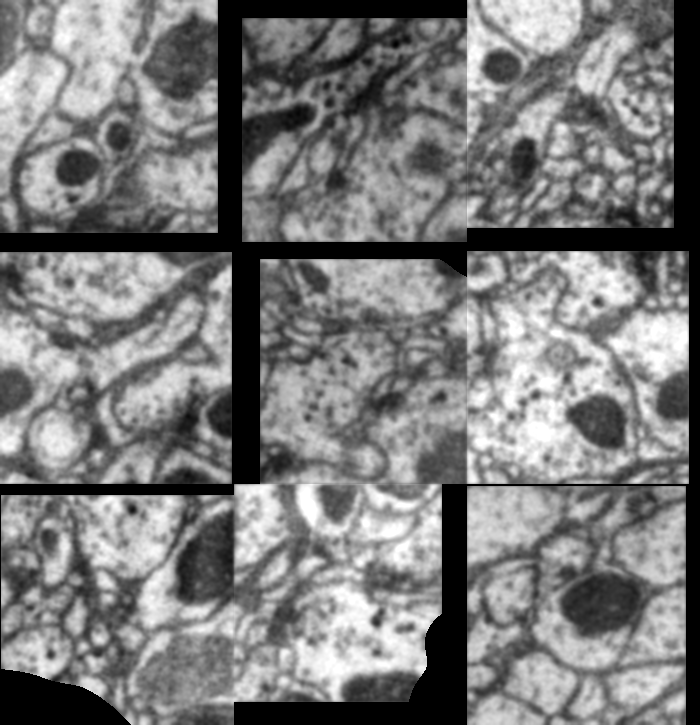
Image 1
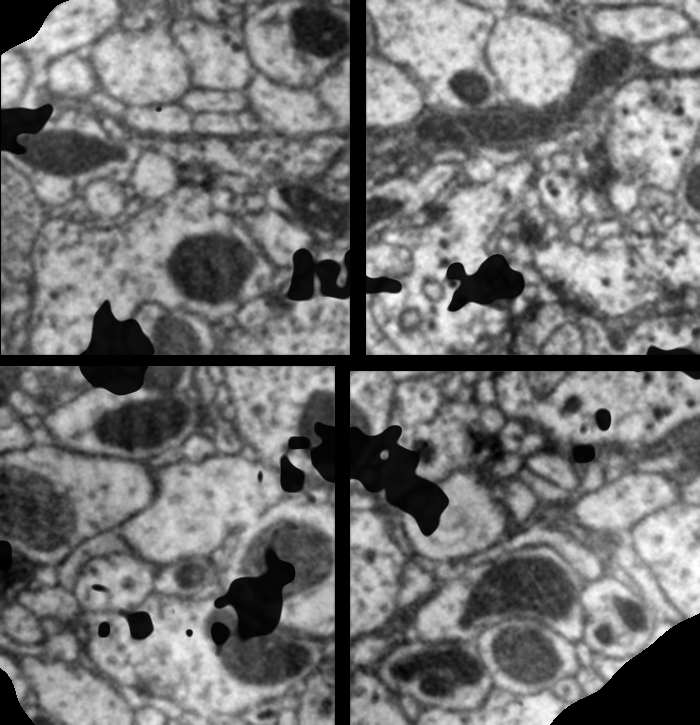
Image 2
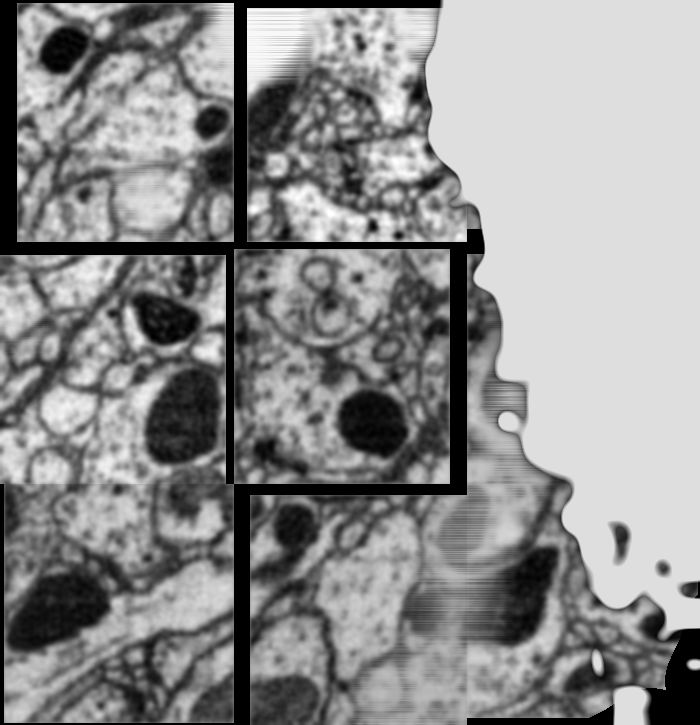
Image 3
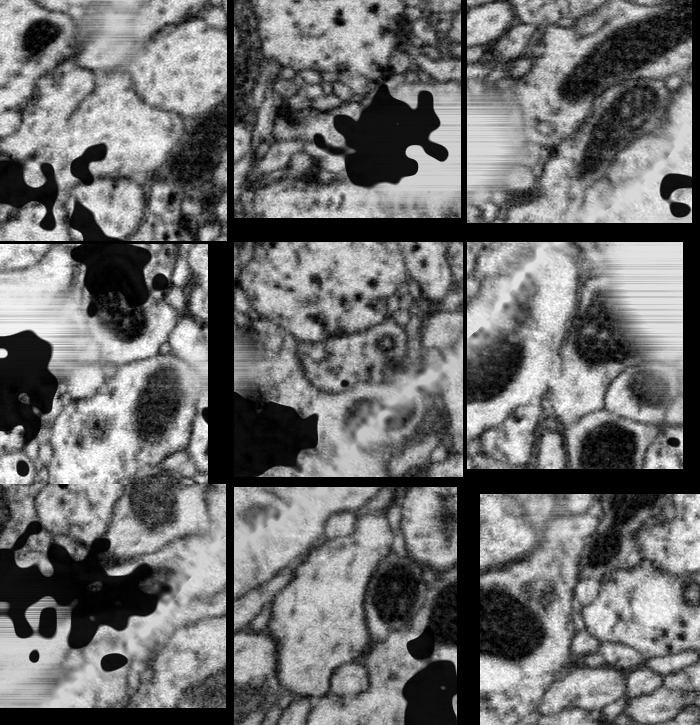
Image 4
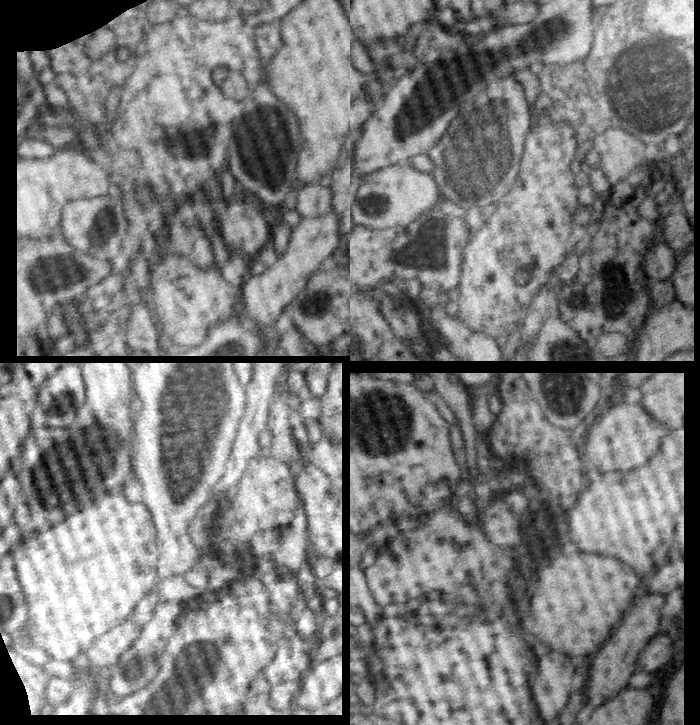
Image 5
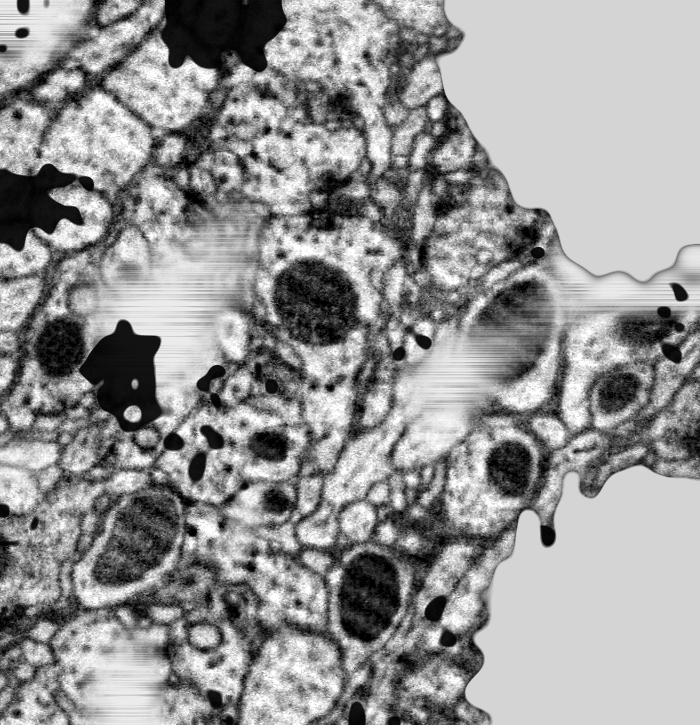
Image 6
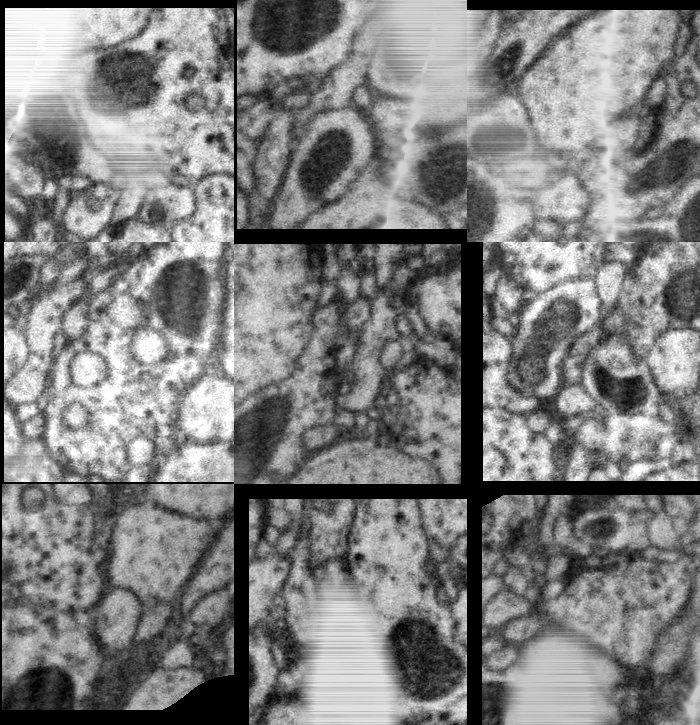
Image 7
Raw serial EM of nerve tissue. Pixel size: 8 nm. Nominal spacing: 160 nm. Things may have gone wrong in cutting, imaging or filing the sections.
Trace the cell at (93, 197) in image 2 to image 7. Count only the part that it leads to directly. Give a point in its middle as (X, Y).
(675, 357)

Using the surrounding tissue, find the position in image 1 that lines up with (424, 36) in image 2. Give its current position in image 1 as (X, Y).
(661, 556)

